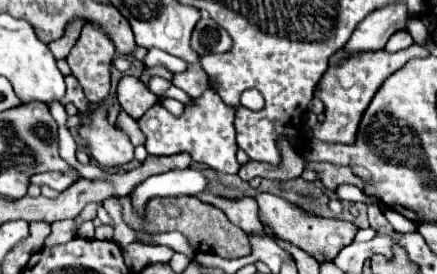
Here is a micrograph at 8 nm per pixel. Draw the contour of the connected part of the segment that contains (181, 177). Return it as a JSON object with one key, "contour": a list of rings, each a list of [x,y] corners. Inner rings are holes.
{"contour":[[[196,168],[186,170],[170,170],[166,174],[158,174],[154,178],[148,178],[130,194],[134,212],[144,218],[144,202],[148,202],[154,196],[192,196],[206,188],[208,180],[206,176]]]}

